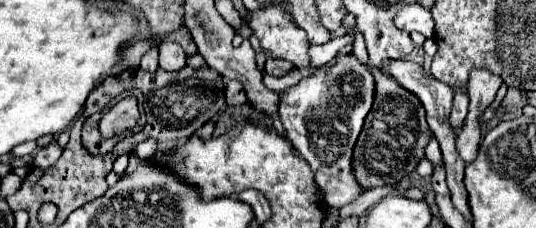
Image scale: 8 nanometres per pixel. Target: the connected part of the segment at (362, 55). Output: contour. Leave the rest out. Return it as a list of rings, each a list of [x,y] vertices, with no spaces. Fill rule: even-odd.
[[[356,29],[350,31],[348,34],[354,37],[352,51],[354,56],[360,58],[360,61],[366,63],[366,66],[368,66],[369,59],[363,36]]]

